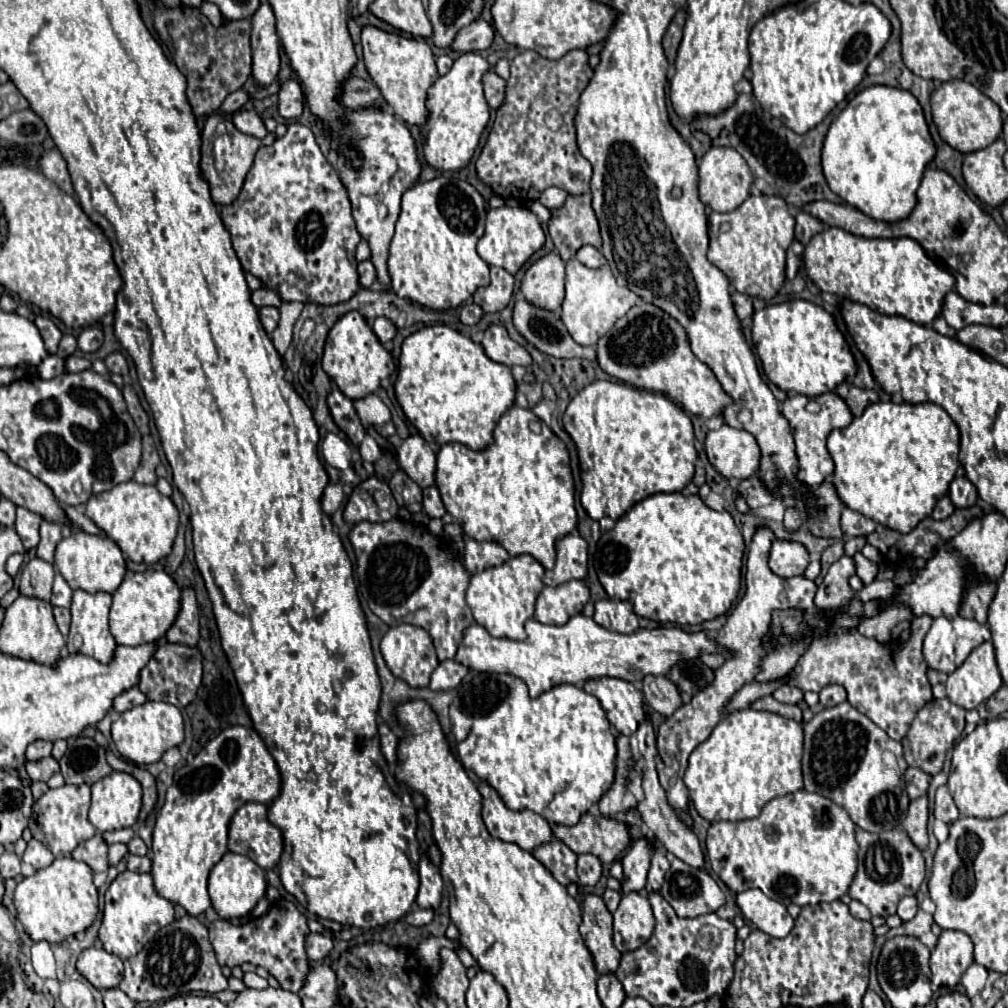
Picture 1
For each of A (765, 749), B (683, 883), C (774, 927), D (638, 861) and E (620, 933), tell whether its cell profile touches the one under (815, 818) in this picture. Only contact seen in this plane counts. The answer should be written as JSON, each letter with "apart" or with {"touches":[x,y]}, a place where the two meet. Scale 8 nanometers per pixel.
{"A":{"touches":[760,811]},"B":{"touches":[713,875]},"C":{"touches":[763,893]},"D":"apart","E":"apart"}

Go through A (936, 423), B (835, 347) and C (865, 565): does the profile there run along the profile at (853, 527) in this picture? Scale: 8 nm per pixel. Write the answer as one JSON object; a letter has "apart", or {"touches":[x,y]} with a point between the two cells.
{"A":{"touches":[862,514]},"B":"apart","C":"apart"}

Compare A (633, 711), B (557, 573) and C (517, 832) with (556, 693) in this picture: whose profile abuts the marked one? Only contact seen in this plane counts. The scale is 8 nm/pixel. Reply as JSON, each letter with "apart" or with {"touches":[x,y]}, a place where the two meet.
{"A":{"touches":[601,706]},"B":"apart","C":{"touches":[512,809]}}

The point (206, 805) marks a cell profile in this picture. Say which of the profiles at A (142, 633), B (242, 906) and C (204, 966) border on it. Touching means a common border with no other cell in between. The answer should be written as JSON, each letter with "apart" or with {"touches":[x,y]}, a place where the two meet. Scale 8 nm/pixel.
{"A":"apart","B":{"touches":[208,877]},"C":{"touches":[192,915]}}

